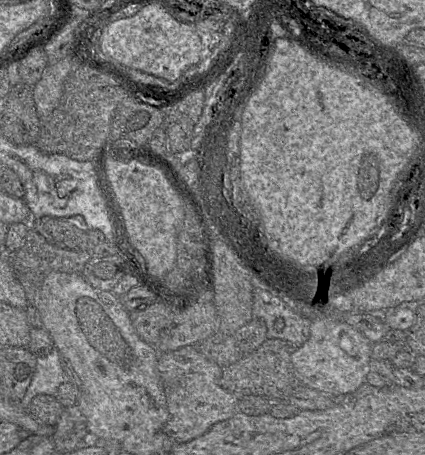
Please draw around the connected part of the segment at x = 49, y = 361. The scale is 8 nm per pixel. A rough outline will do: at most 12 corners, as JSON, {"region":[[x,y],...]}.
{"region":[[58,350],[36,358],[27,391],[26,410],[37,395],[55,396],[68,382]]}

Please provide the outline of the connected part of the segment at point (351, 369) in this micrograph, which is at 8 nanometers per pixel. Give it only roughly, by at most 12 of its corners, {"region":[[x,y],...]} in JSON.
{"region":[[322,314],[291,363],[300,385],[336,398],[364,383],[372,343]]}

